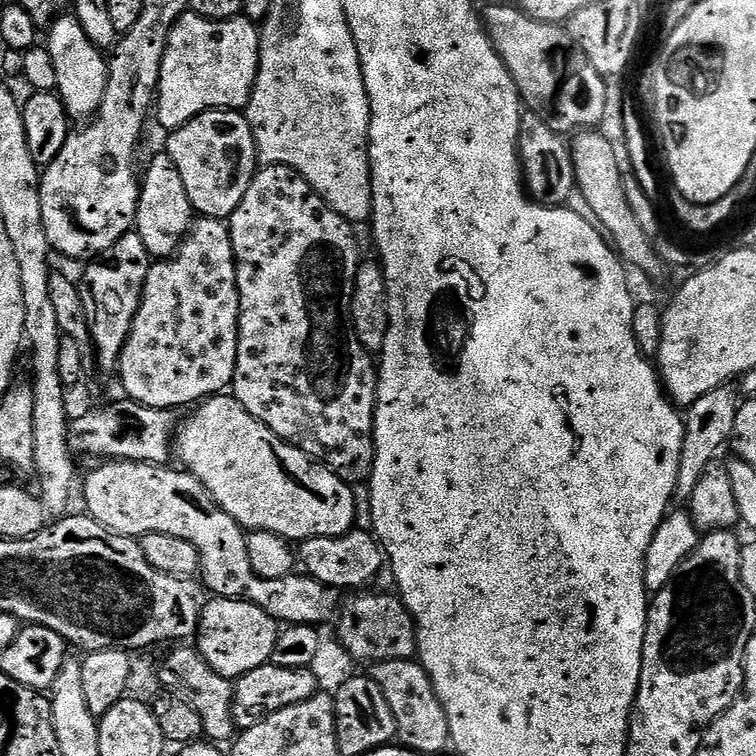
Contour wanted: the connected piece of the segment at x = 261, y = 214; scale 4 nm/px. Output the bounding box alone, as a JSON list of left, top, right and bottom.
[227,164,378,486]

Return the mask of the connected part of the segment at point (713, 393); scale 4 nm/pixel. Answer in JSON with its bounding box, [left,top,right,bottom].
[675,386,738,502]

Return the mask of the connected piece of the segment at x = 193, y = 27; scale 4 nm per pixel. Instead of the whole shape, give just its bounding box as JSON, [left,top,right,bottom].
[155,10,260,132]

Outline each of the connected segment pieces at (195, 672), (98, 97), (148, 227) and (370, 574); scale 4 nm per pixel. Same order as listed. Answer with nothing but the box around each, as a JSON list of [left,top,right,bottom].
[[160,646,236,743],[46,14,108,122],[134,154,194,260],[298,530,386,590]]

